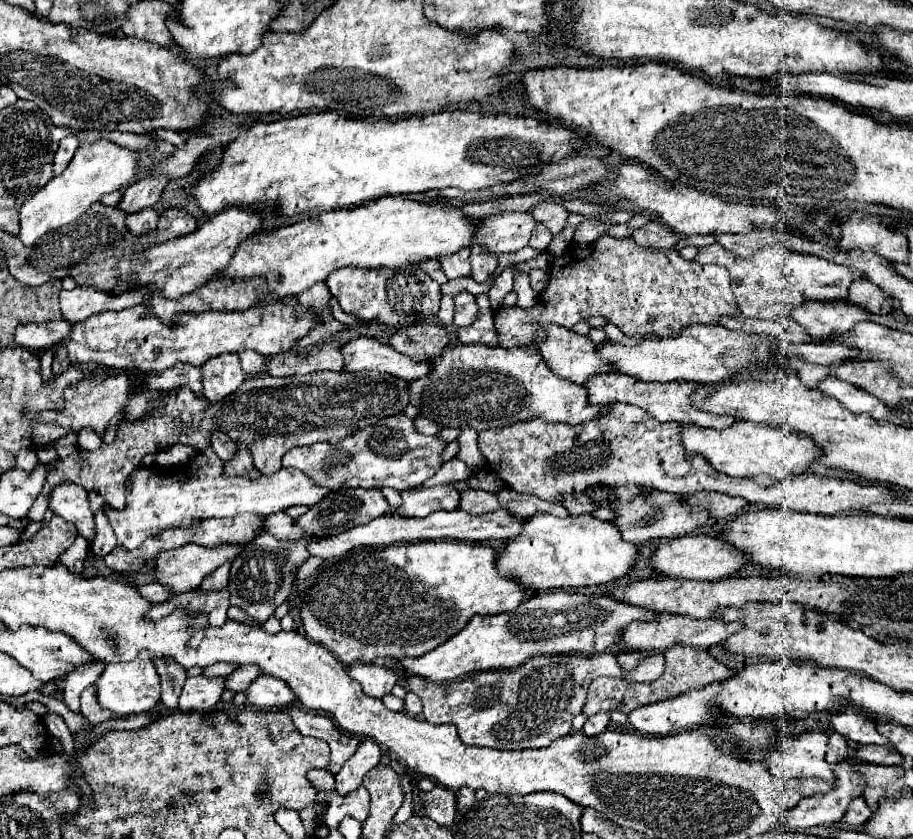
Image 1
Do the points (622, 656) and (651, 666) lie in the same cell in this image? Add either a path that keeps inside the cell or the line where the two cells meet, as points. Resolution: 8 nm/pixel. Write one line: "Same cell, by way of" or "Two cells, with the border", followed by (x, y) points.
Two cells, with the border (625, 676), (632, 672), (633, 670), (635, 670), (638, 667), (638, 665), (642, 663), (642, 661), (644, 661), (644, 659), (650, 654)

